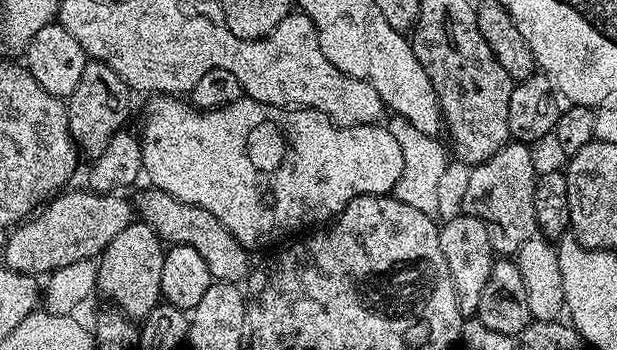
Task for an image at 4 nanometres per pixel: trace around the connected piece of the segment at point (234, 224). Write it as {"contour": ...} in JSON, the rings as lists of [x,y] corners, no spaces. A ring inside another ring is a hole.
{"contour":[[[152,96],[149,98],[152,99],[149,100],[148,107],[144,110],[144,131],[139,131],[138,134],[142,148],[142,160],[144,161],[143,173],[146,178],[148,174],[149,180],[152,181],[149,183],[155,189],[166,192],[186,204],[206,208],[206,212],[218,216],[218,220],[222,220],[222,224],[226,224],[228,231],[245,248],[268,246],[271,242],[280,244],[309,228],[319,227],[321,224],[335,219],[337,214],[341,214],[346,208],[346,204],[350,204],[352,198],[363,194],[391,195],[398,184],[398,176],[402,176],[402,148],[398,148],[398,140],[392,135],[391,129],[384,124],[341,128],[317,110],[293,110],[285,105],[271,106],[247,96],[240,98],[234,104],[226,104],[217,110],[202,111],[197,110],[195,106],[180,96]]]}

